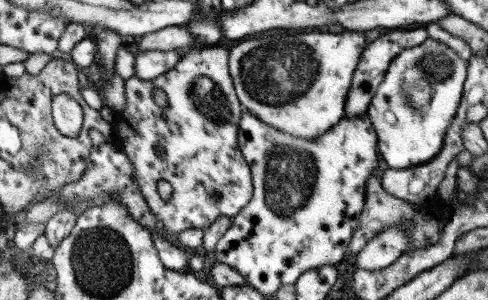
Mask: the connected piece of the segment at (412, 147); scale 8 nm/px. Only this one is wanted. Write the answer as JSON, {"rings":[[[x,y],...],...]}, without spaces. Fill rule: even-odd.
{"rings":[[[427,37],[421,44],[402,50],[389,65],[383,81],[374,92],[373,99],[368,108],[368,116],[377,132],[377,148],[379,157],[389,169],[412,169],[414,166],[424,165],[426,162],[437,158],[445,144],[447,129],[455,120],[459,104],[462,100],[462,86],[467,76],[468,64],[450,49],[445,43]],[[429,83],[431,83],[431,98],[421,108],[413,106],[411,92],[407,86],[417,86],[427,92],[429,96]]]}

